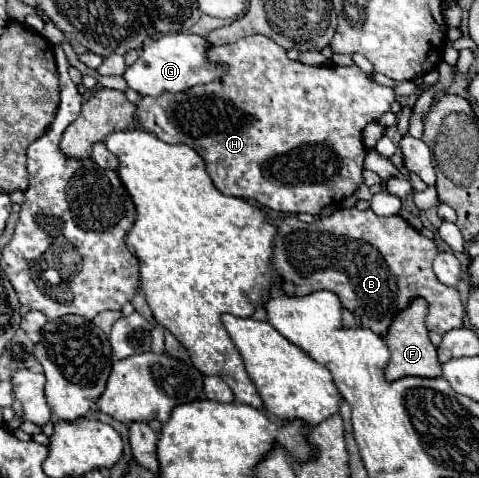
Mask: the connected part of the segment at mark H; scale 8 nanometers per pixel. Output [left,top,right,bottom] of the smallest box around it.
[137,35,395,215]

